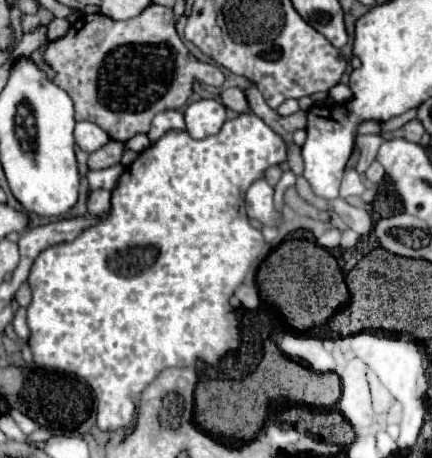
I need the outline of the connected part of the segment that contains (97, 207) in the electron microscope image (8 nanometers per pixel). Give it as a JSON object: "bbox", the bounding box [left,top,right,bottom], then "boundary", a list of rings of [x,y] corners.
{"bbox":[88,189,110,217],"boundary":[[[104,189],[92,191],[90,201],[88,201],[88,213],[102,217],[108,209],[110,209],[110,191],[104,191]]]}

